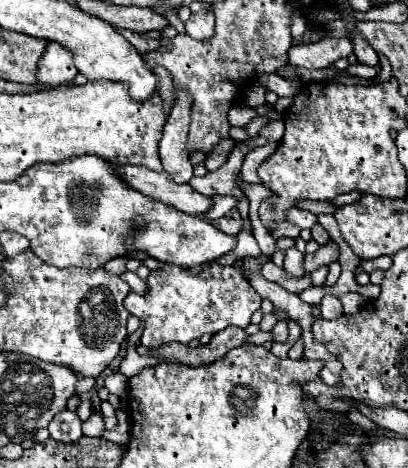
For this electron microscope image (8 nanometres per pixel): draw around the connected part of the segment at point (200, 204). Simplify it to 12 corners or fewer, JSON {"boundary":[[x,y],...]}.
{"boundary":[[113,165],[131,189],[185,213],[211,199],[179,185],[165,171]]}

